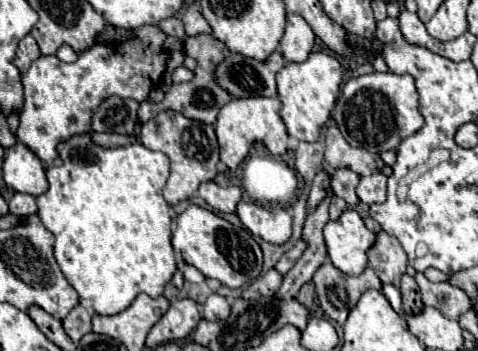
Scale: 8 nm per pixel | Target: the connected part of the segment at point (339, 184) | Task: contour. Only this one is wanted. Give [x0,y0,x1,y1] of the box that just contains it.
[331,171,359,205]

